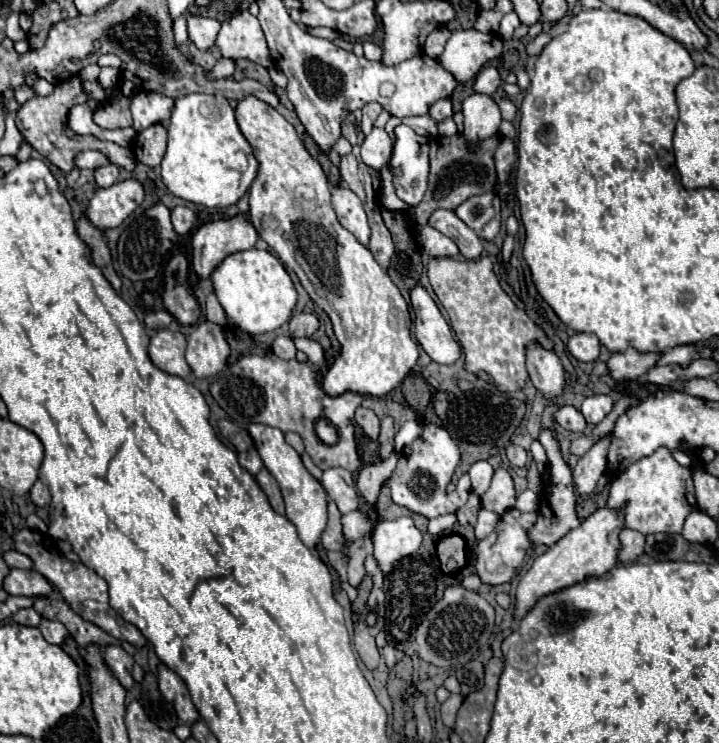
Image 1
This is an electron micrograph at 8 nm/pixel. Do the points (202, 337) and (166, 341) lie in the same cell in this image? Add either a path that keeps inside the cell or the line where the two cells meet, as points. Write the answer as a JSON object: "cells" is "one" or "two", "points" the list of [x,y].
{"cells":"two","points":[[187,335],[187,349],[185,352],[185,358],[188,362],[188,365],[190,366],[192,377]]}

